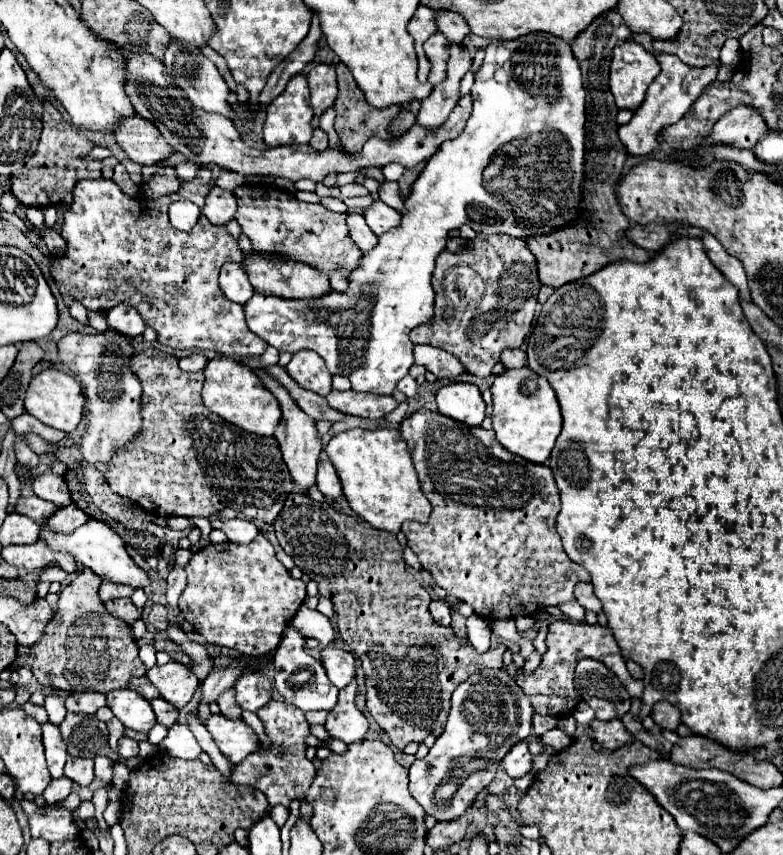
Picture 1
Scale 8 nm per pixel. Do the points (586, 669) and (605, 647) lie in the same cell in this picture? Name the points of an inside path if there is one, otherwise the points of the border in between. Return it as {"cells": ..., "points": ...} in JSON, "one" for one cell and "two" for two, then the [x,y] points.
{"cells":"two","points":[[582,701],[581,693],[577,690],[574,683],[575,670],[580,659],[592,658],[602,662],[621,681],[621,684],[625,686]]}

